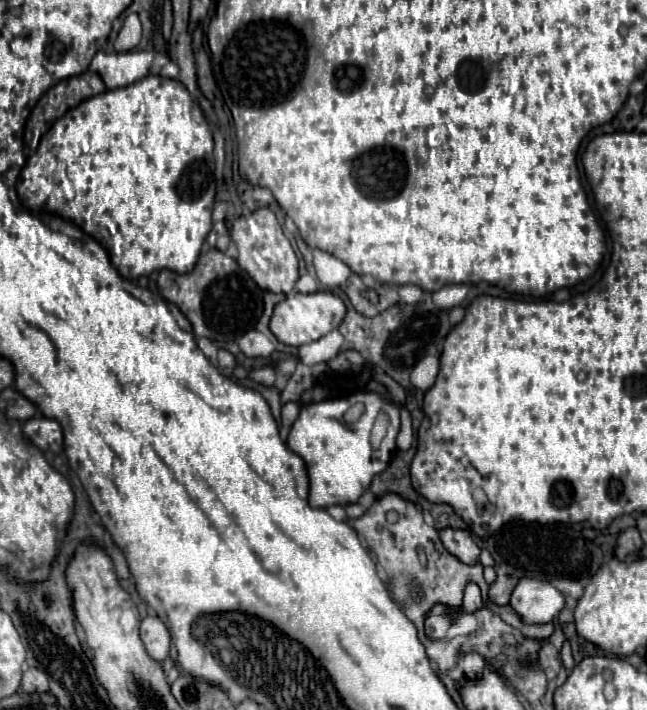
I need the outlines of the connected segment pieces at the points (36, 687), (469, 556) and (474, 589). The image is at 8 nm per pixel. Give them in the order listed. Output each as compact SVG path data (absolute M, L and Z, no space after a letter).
M29 667L25 673L23 673L23 681L21 681L21 689L25 693L43 693L49 689L47 685L47 675L43 675L43 671L35 669L35 667Z
M443 529L441 533L441 543L445 549L455 555L461 563L477 563L479 561L479 547L471 539L469 531L453 531L453 529Z
M469 583L465 587L465 601L463 601L463 611L477 611L483 607L483 599L479 593L479 587L475 583Z

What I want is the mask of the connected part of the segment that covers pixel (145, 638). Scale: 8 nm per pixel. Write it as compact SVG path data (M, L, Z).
M147 615L141 621L141 641L143 641L151 659L163 661L169 655L171 637L169 637L169 631L167 631L165 623L159 617Z

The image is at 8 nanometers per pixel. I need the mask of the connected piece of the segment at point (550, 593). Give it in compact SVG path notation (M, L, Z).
M521 577L511 593L511 607L525 623L549 623L563 605L563 595L549 581Z

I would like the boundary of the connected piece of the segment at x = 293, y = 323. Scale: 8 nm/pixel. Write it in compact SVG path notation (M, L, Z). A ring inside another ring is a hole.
M317 291L317 293L309 293L309 295L295 293L275 305L269 327L279 343L289 345L289 347L299 347L303 343L317 341L323 335L327 335L329 331L337 329L339 323L343 321L343 317L345 317L345 305L335 293L329 293L329 291Z

